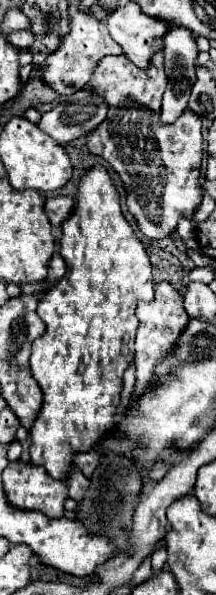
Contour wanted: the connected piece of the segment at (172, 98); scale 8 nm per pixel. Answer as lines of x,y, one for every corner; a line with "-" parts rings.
171,26
163,36
163,56
169,84
163,94
161,122
173,122
187,108
195,82
195,62
199,56
195,34
185,26

